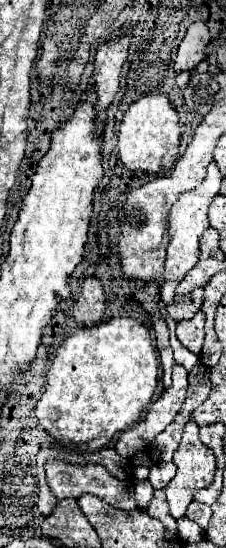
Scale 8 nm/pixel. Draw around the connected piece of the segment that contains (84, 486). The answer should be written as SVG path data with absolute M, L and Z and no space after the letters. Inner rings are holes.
M49 459L45 463L45 471L47 471L47 483L57 499L79 499L83 493L91 493L121 511L135 511L137 509L133 483L119 481L119 479L111 477L107 473L107 469L103 469L103 465L69 465L59 459Z

